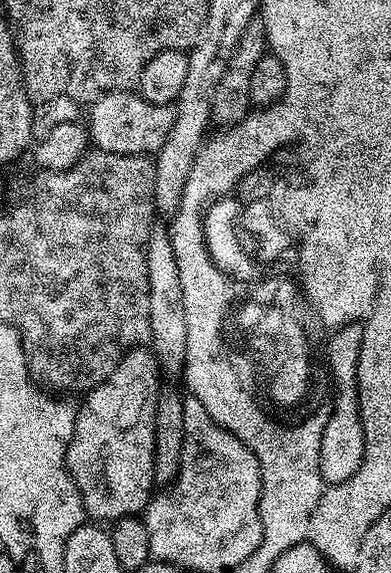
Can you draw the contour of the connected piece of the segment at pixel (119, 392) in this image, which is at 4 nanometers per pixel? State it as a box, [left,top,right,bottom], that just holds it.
[66,346,162,522]

